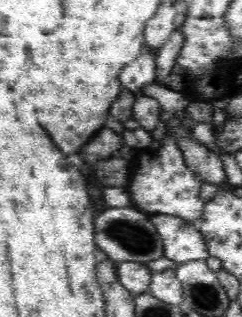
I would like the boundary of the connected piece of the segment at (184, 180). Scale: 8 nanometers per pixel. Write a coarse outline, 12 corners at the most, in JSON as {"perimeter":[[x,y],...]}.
{"perimeter":[[171,134],[126,187],[148,215],[192,223],[207,202]]}

